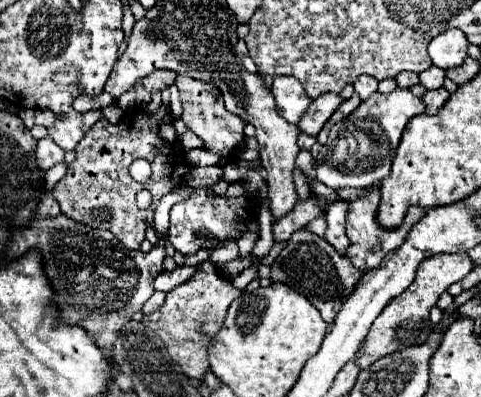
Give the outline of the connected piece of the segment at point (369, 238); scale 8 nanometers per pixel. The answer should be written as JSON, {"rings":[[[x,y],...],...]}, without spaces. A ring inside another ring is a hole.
{"rings":[[[369,187],[369,193],[367,193],[367,195],[363,195],[361,199],[349,201],[349,211],[347,211],[347,237],[349,237],[349,241],[351,241],[351,247],[349,247],[349,251],[347,251],[347,257],[351,257],[353,263],[355,263],[361,271],[375,269],[375,267],[381,263],[381,259],[383,259],[389,251],[401,247],[401,243],[405,241],[405,235],[409,235],[411,227],[425,215],[425,209],[421,209],[421,207],[411,207],[409,213],[407,213],[407,217],[405,217],[405,221],[403,221],[403,225],[389,231],[389,229],[379,227],[379,223],[377,223],[377,219],[375,219],[375,215],[377,215],[377,205],[379,205],[379,191],[377,191],[377,187]]]}

